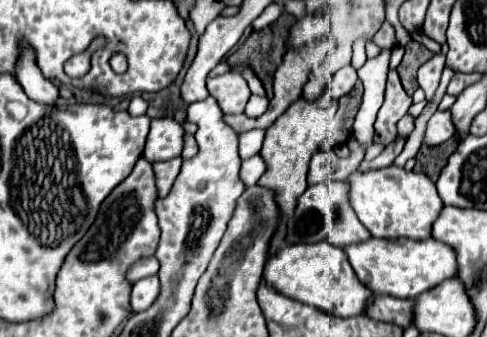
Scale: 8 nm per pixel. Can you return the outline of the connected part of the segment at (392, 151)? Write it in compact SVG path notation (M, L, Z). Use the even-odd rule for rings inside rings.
M399 136L393 144L389 144L375 160L363 160L361 164L359 164L359 168L357 168L357 172L371 172L371 170L379 170L379 168L387 168L387 166L391 166L391 162L399 156L399 152L403 150L403 146L405 146L405 138L403 136Z

